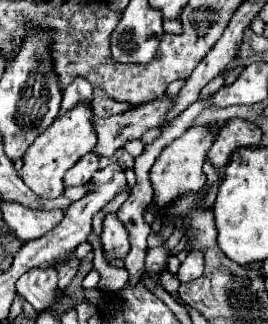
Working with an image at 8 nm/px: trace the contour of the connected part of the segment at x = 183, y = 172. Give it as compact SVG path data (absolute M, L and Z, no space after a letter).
M216 124L194 126L194 128L186 130L186 134L182 134L182 138L176 138L170 146L166 146L166 150L162 150L162 154L156 158L156 162L150 170L150 180L154 186L154 200L160 206L160 212L164 206L168 206L180 194L198 192L204 186L206 176L202 172L202 164L206 160L206 152L210 150L210 146L216 138L216 132L218 132Z

